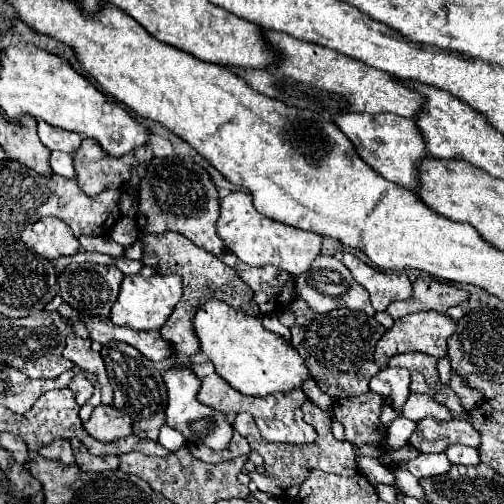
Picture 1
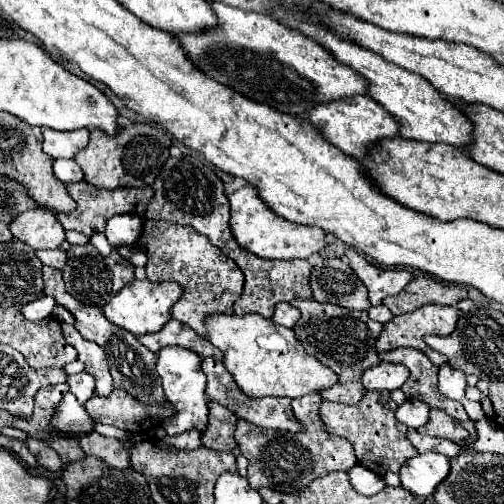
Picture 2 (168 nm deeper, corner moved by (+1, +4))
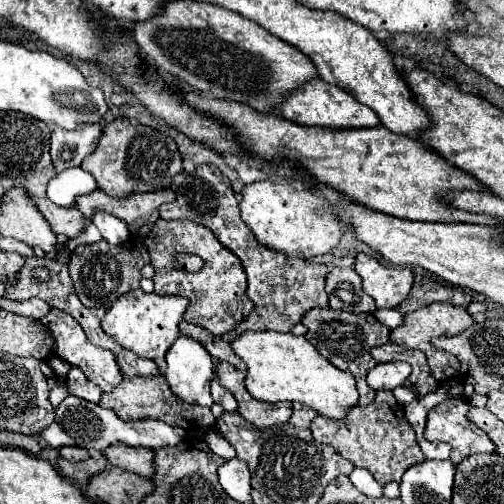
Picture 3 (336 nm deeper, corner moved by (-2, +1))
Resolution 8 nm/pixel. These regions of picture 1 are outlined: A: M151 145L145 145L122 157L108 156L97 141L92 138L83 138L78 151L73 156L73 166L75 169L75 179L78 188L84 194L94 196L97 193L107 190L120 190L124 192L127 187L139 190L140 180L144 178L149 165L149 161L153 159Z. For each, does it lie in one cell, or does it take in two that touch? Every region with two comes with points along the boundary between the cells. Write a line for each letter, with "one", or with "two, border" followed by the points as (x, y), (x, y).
A: one

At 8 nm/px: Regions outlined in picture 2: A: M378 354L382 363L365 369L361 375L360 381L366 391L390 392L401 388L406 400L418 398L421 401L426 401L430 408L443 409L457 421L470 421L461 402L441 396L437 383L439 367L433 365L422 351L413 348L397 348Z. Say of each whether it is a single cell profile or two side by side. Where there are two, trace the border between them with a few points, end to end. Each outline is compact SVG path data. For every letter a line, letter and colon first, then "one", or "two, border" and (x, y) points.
A: two, border (382, 362), (397, 362), (406, 368), (408, 376), (401, 387)

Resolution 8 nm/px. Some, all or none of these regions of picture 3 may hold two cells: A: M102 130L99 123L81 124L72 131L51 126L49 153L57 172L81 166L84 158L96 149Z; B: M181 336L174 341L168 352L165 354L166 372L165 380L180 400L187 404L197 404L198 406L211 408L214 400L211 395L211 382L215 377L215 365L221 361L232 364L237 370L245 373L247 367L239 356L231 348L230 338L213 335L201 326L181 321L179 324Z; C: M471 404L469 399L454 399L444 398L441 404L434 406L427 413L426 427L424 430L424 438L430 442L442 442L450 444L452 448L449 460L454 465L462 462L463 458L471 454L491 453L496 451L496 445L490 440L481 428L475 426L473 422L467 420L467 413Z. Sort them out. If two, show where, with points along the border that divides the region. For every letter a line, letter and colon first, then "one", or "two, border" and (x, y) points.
A: one
B: two, border (181, 335), (187, 335), (195, 339), (216, 363)
C: one

